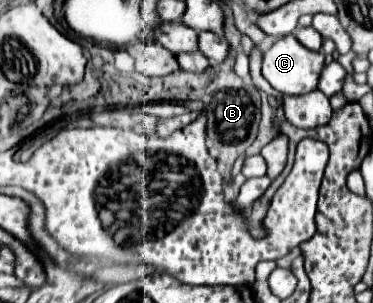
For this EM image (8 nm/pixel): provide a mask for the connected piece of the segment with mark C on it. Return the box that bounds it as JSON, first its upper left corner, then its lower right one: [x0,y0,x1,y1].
[262,34,324,94]

